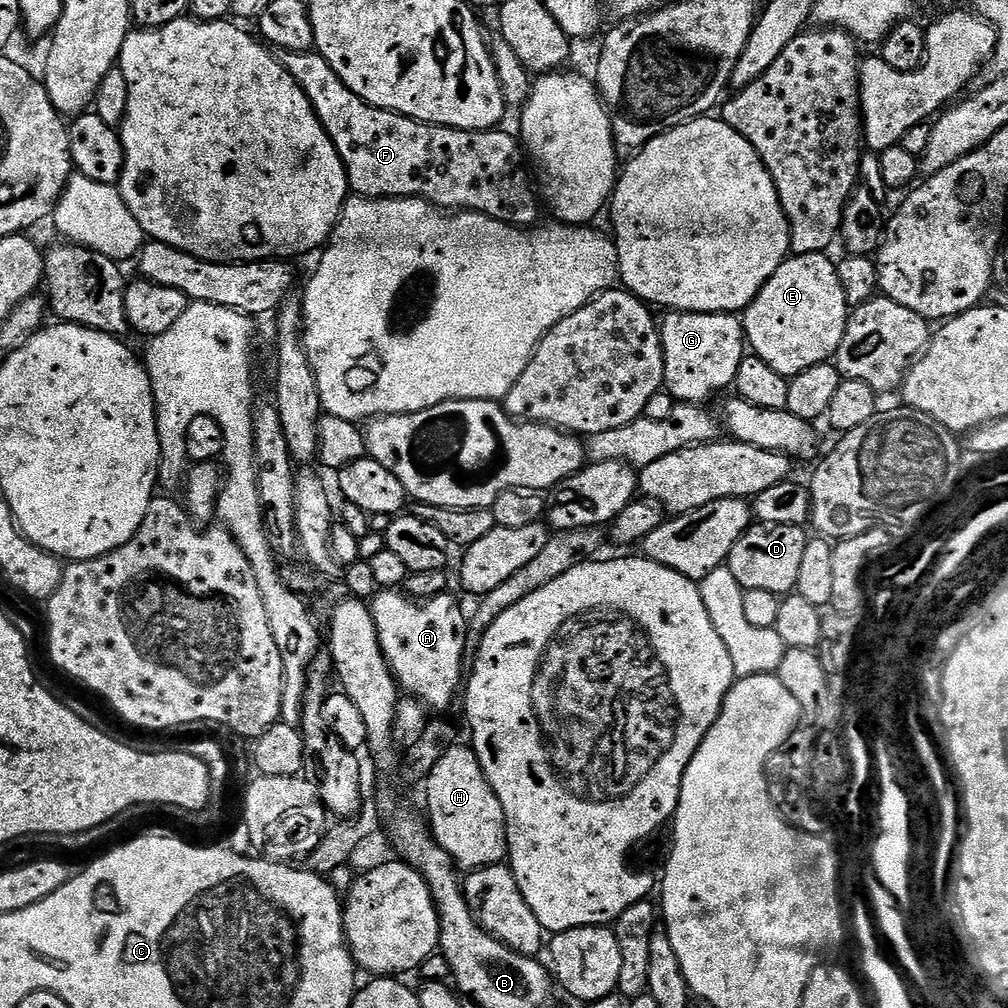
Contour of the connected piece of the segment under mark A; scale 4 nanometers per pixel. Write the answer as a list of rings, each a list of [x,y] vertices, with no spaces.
[[[380,590],[370,600],[378,642],[392,677],[403,691],[405,688],[432,708],[451,706],[462,688],[460,672],[465,671],[468,620],[459,602],[450,595],[419,600],[400,590]]]

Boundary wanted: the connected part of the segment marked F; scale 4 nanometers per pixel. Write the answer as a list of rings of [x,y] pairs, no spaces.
[[[315,50],[281,51],[278,59],[280,65],[298,82],[298,86],[302,86],[306,98],[310,98],[326,134],[330,134],[342,158],[349,189],[355,195],[366,196],[370,200],[426,200],[441,210],[480,212],[483,216],[517,226],[532,226],[539,221],[536,220],[540,216],[540,208],[536,205],[538,192],[529,169],[524,169],[526,156],[521,141],[515,135],[512,137],[510,133],[501,130],[463,132],[457,128],[442,128],[439,124],[423,124],[421,120],[412,120],[409,116],[385,108],[375,108],[373,104],[358,98],[358,94],[354,94],[354,90],[350,90],[346,82],[338,78],[338,74],[334,74],[326,58],[322,58]]]

